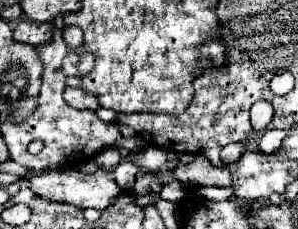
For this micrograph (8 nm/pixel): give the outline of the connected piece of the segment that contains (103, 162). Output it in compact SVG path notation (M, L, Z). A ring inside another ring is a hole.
M116 146L112 148L106 148L102 150L100 154L94 156L94 162L98 164L98 168L104 168L104 170L114 170L118 164L120 164L120 152Z

